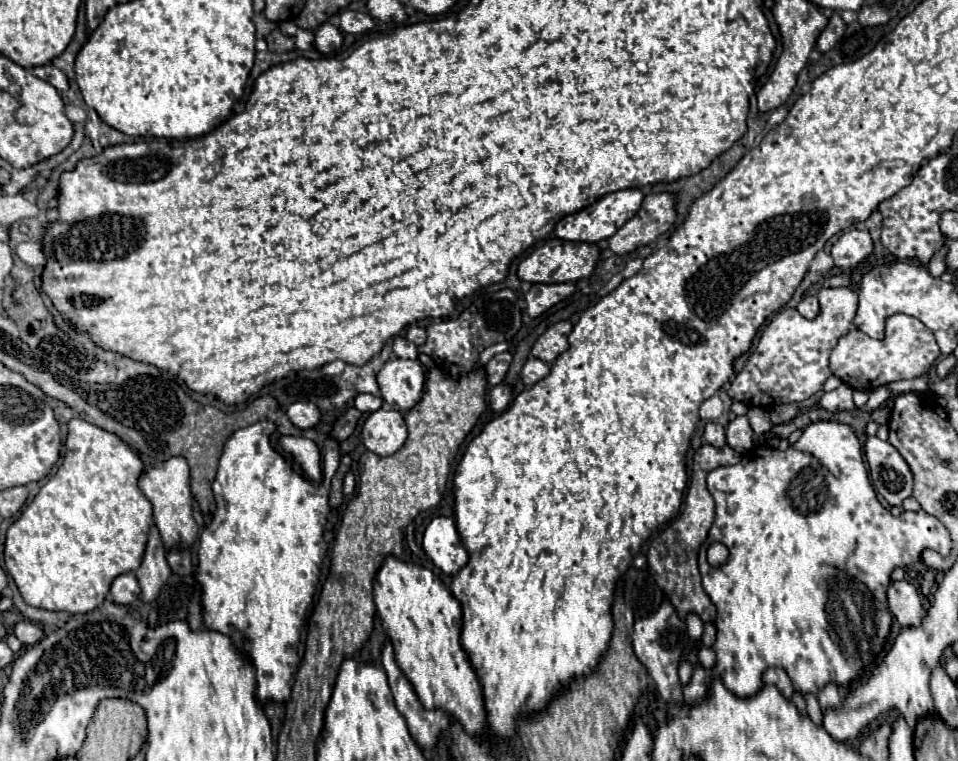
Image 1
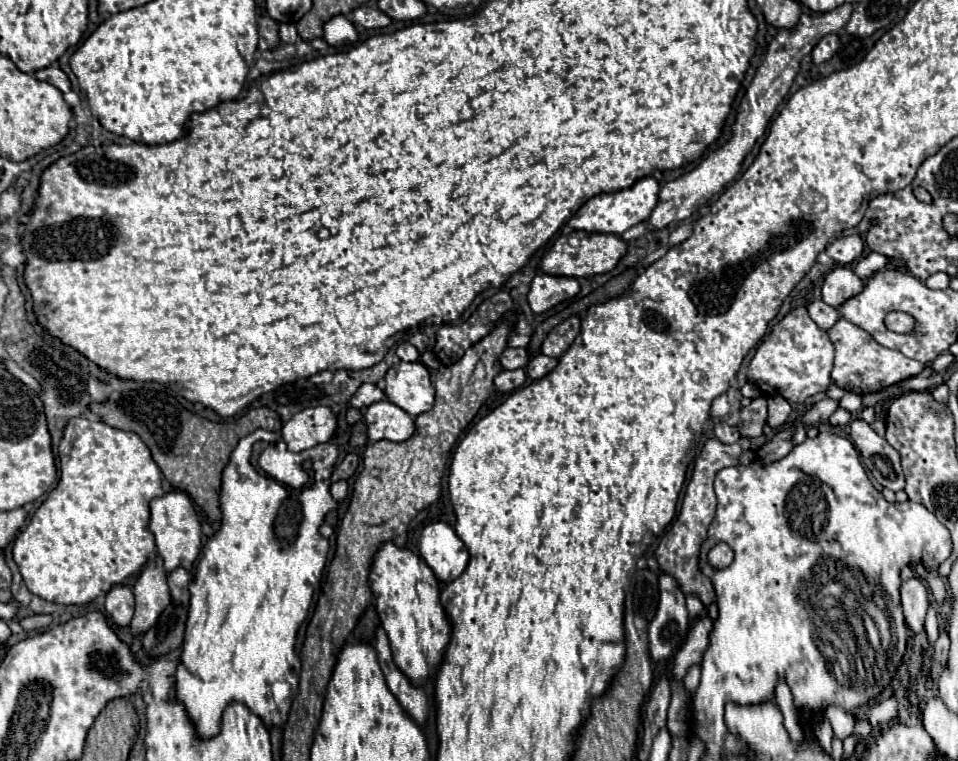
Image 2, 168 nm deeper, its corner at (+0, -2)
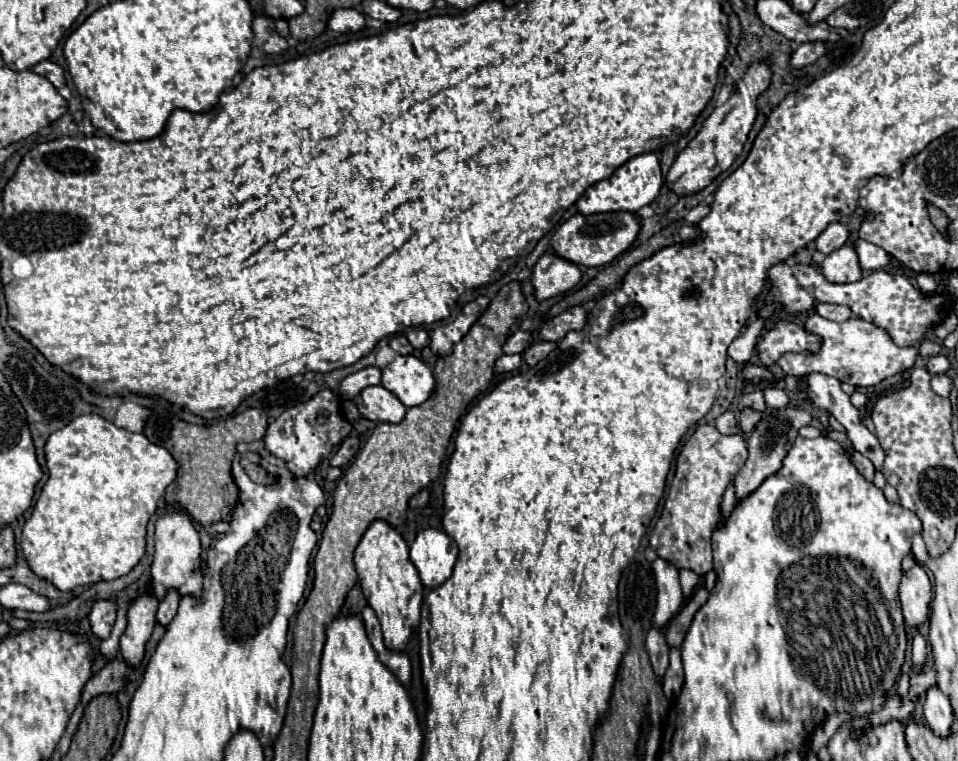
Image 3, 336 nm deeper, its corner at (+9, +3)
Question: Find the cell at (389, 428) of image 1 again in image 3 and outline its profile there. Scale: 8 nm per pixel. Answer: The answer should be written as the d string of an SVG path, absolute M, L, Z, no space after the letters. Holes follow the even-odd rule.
M381 384L377 386L367 386L361 392L361 402L357 402L359 412L373 420L373 422L401 422L407 408L403 402L389 390L385 390Z

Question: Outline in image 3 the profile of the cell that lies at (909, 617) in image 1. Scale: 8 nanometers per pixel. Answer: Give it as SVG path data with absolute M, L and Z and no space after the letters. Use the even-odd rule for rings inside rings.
M915 564L911 570L903 574L901 586L899 586L903 616L907 626L921 626L929 616L929 604L933 598L933 588L927 572Z

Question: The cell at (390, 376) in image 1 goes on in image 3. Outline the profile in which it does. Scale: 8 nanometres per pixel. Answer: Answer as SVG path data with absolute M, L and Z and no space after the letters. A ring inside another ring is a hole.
M397 356L385 370L381 384L391 390L407 408L423 404L433 388L435 378L431 368L417 356Z

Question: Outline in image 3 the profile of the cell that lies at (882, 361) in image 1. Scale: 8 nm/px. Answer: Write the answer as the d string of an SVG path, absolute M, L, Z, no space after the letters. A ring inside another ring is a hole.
M811 310L805 322L805 330L811 334L817 334L823 340L821 348L813 354L809 352L783 354L779 358L779 366L785 376L821 372L841 382L849 382L853 386L873 386L889 376L909 370L915 364L915 346L897 346L889 338L889 334L885 334L885 330L881 330L879 326L873 326L871 322L865 322L863 318L853 316L845 322L831 322Z

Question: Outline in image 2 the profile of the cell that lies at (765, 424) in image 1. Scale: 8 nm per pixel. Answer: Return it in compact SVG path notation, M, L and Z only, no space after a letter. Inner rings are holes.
M770 397L768 399L768 419L766 419L766 425L776 429L782 423L786 423L788 415L790 415L790 403L786 399L782 399L782 397Z

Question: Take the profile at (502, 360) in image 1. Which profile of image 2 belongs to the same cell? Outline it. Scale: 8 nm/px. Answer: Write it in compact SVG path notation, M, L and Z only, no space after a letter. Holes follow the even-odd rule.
M504 349L500 355L500 365L502 369L522 369L528 363L528 353L526 349Z

